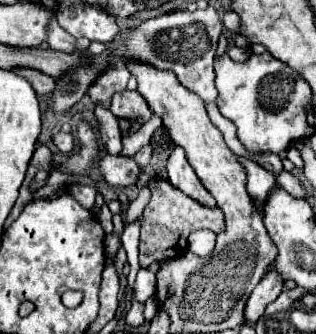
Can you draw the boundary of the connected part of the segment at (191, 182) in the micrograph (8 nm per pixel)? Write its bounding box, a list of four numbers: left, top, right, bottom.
[167,148,217,208]

